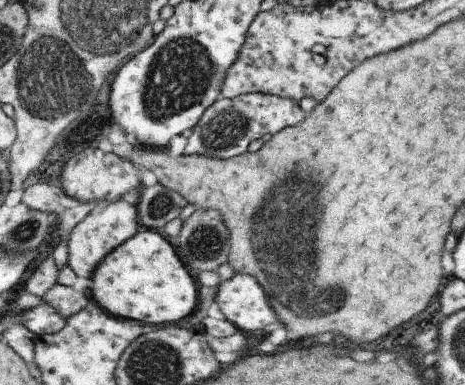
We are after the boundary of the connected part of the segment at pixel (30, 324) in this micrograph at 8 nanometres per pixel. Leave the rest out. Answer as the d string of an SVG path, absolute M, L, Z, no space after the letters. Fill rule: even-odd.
M43 302L31 310L21 314L21 322L27 324L27 328L35 334L41 336L43 334L57 334L61 332L67 324L67 318L61 316L59 310L55 310L51 304Z

